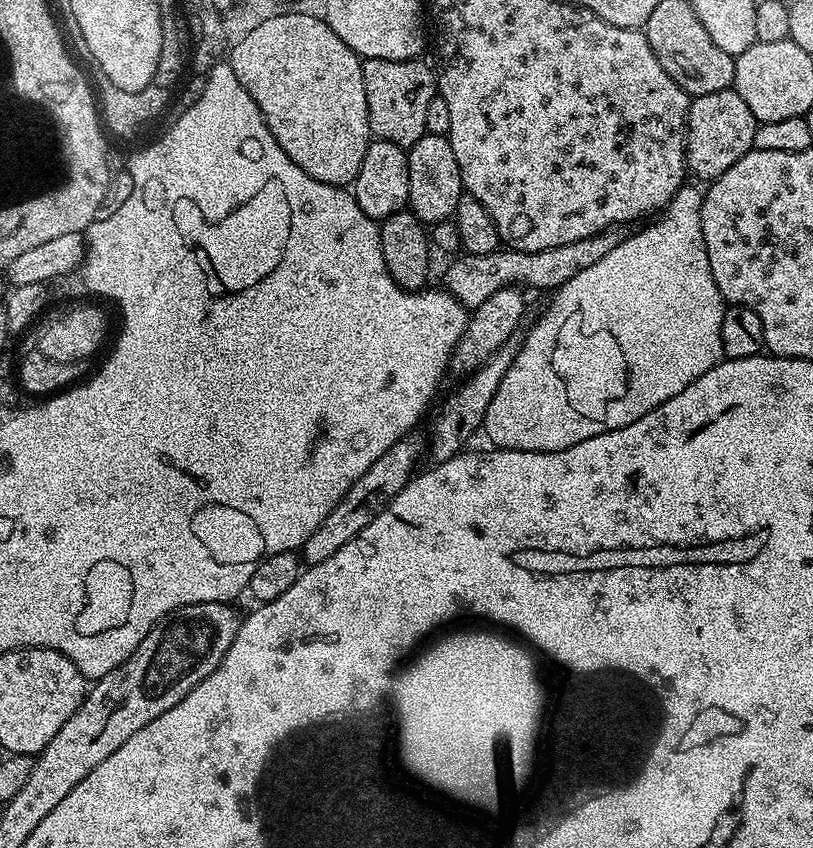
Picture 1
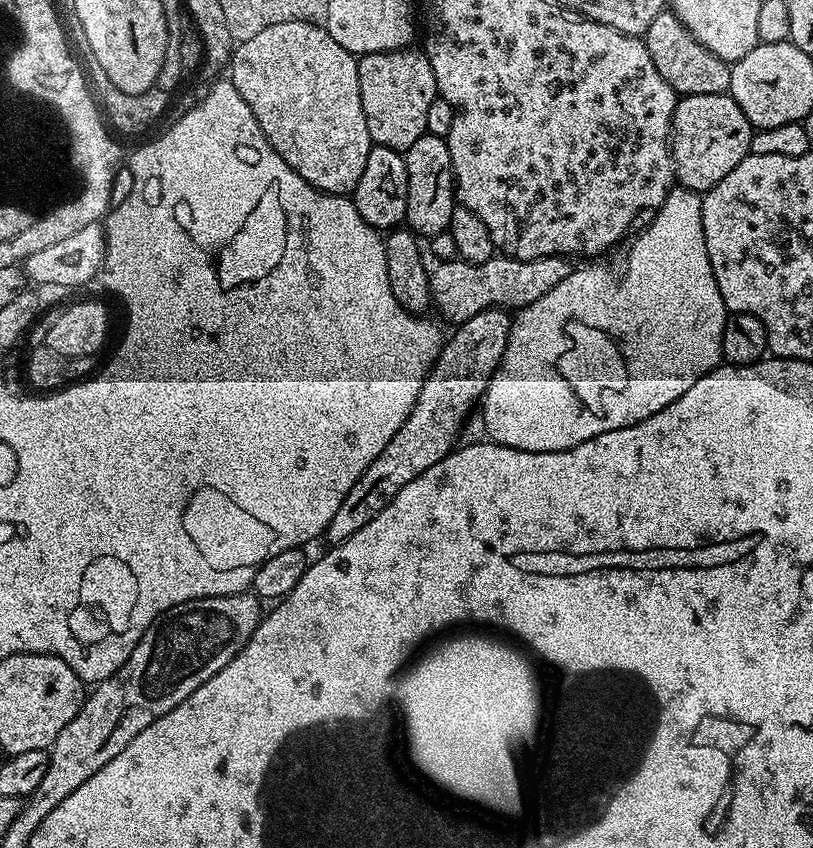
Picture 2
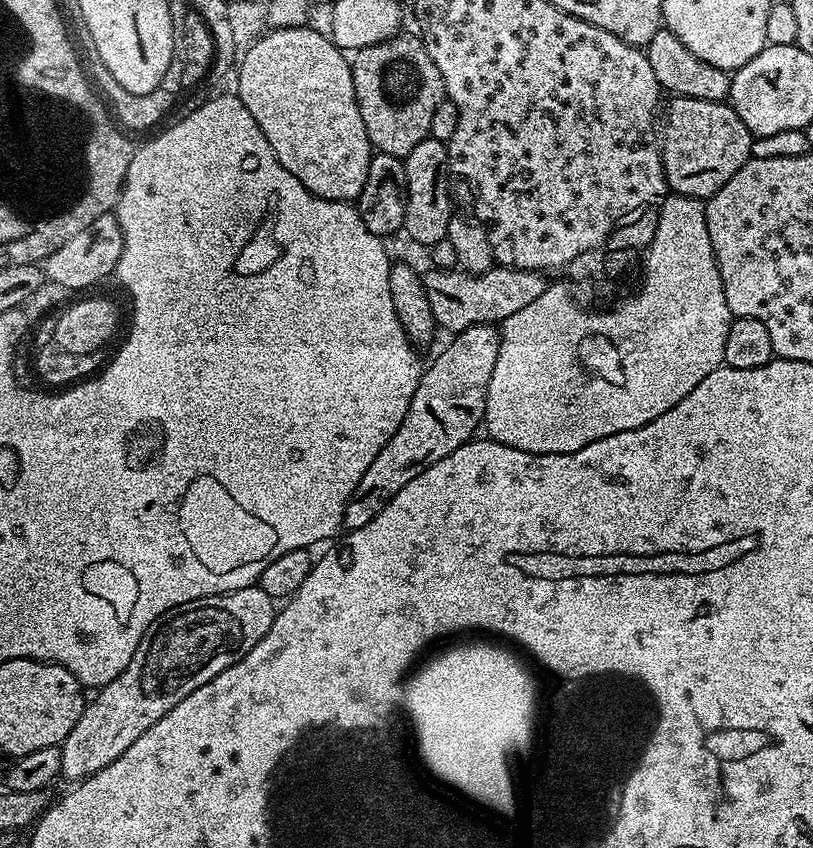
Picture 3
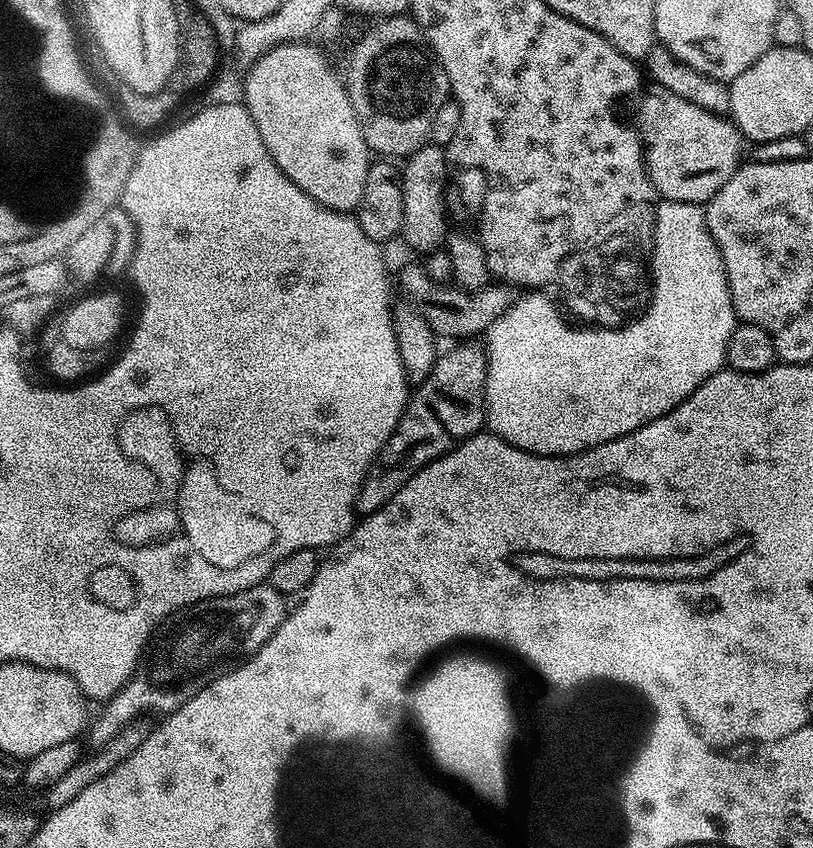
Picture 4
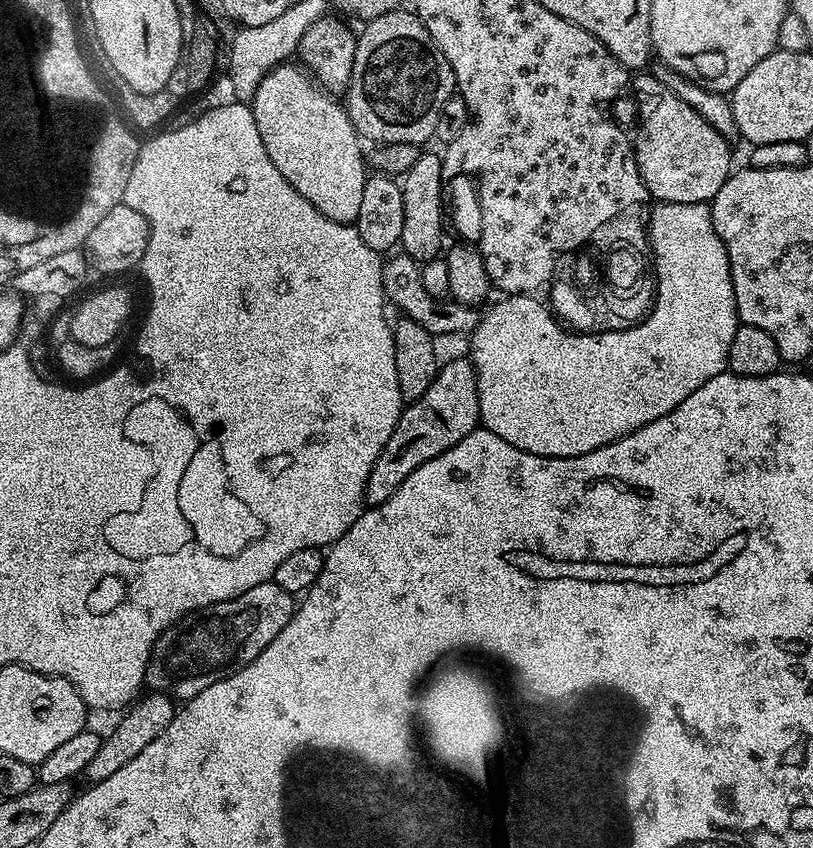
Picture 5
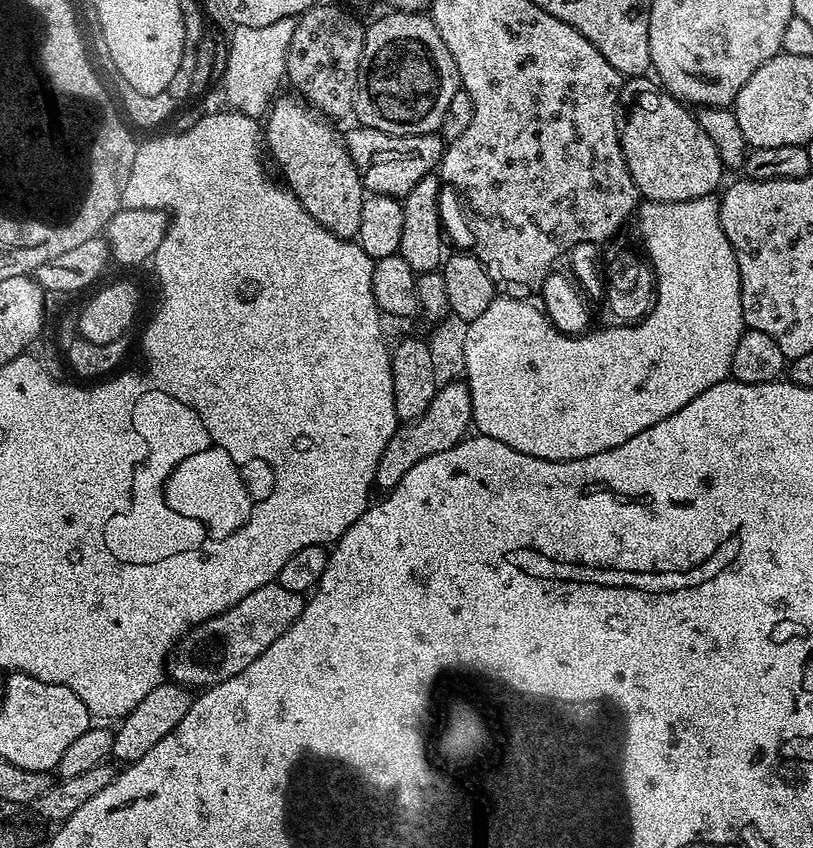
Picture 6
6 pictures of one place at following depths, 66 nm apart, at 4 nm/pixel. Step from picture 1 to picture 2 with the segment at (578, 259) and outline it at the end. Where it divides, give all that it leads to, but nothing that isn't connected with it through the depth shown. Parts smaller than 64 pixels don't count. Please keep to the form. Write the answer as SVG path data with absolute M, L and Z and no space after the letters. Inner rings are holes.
M493 254L486 262L471 264L469 260L445 260L437 263L431 269L428 281L432 291L432 302L435 311L440 311L451 322L459 322L474 318L474 314L482 314L487 308L503 308L505 310L519 310L527 304L538 302L542 294L556 291L556 287L564 282L574 271L573 261L566 256L547 256L541 260L515 260L512 256Z

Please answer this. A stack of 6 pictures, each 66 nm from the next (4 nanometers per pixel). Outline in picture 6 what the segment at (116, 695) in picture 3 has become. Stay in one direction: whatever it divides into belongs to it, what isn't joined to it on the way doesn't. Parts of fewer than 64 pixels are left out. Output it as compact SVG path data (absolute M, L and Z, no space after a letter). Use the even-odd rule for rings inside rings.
M271 583L246 594L242 602L230 606L222 614L201 624L195 624L184 633L172 649L166 665L166 672L175 683L193 690L203 690L213 684L221 684L234 674L242 674L266 646L278 642L286 630L302 614L306 600L294 590L286 590L281 584Z

